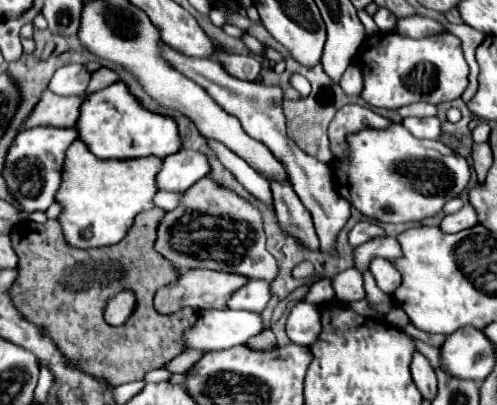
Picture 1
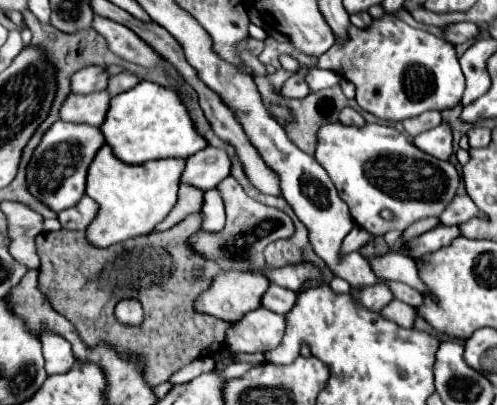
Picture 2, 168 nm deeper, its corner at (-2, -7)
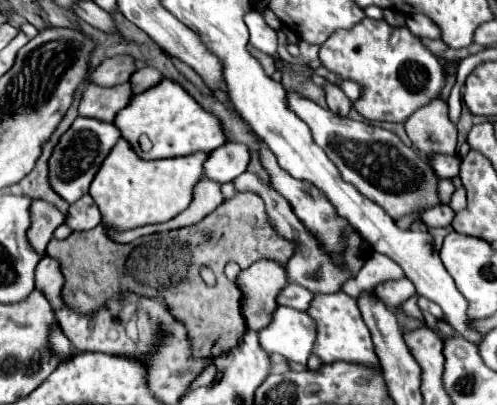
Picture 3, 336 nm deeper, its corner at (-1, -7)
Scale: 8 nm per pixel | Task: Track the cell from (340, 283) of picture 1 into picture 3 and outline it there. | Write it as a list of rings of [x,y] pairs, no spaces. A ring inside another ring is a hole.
[[[399,278],[399,280],[387,280],[387,282],[381,282],[377,288],[375,288],[377,296],[389,306],[389,308],[395,308],[395,304],[401,304],[405,302],[407,298],[411,298],[415,294],[415,286],[411,284],[411,280],[407,278]]]

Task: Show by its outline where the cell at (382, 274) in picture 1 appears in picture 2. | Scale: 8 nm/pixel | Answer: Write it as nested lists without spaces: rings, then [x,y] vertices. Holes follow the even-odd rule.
[[[388,280],[384,282],[388,288],[392,288],[390,292],[394,294],[394,298],[410,304],[410,306],[420,306],[422,304],[422,294],[414,288],[410,288],[408,284],[402,284],[402,282],[394,282],[394,280]]]

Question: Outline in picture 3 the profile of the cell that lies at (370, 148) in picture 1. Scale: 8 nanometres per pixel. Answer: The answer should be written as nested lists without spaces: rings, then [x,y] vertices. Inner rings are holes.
[[[287,90],[287,108],[305,120],[313,132],[313,142],[323,148],[329,160],[339,168],[341,178],[353,184],[365,198],[379,204],[393,220],[413,210],[427,210],[439,204],[437,174],[417,150],[405,146],[393,132],[337,116],[295,90]]]

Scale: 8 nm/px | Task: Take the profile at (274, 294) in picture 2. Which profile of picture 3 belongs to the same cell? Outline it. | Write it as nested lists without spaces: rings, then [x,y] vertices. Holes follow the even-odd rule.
[[[289,284],[283,294],[279,294],[279,304],[283,306],[291,306],[291,308],[299,308],[299,310],[307,310],[313,302],[315,294],[309,292],[307,288],[299,286],[299,284]]]

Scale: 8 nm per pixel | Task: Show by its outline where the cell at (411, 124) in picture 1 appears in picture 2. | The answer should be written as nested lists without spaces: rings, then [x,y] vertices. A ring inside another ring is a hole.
[[[442,122],[440,126],[414,136],[414,144],[422,152],[428,152],[430,156],[436,156],[440,160],[448,160],[450,154],[453,153],[453,136],[450,126]]]

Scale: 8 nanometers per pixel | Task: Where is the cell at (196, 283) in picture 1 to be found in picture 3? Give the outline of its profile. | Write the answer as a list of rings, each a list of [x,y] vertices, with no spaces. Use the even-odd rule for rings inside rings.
[[[261,260],[243,270],[237,282],[243,292],[243,318],[247,328],[267,328],[277,308],[277,294],[287,286],[285,268],[273,260]]]

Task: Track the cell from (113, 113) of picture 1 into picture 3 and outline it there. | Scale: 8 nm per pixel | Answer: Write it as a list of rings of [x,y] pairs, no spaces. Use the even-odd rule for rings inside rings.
[[[163,80],[161,84],[137,94],[135,100],[127,108],[123,108],[123,112],[119,112],[115,124],[121,130],[121,136],[129,140],[129,144],[133,144],[133,150],[145,160],[189,156],[195,152],[213,152],[215,148],[227,142],[221,120],[215,114],[203,110],[199,102],[179,82],[173,80]],[[141,134],[147,134],[153,142],[153,148],[147,154],[137,150]]]

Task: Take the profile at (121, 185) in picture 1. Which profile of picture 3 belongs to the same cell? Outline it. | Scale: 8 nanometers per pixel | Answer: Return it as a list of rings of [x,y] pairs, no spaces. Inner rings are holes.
[[[119,140],[109,152],[103,168],[91,182],[91,198],[101,210],[103,226],[107,230],[125,232],[145,224],[159,224],[175,218],[183,212],[193,198],[193,188],[199,180],[205,178],[203,162],[209,158],[207,152],[195,152],[183,158],[165,158],[165,160],[143,160],[131,148],[127,140]]]

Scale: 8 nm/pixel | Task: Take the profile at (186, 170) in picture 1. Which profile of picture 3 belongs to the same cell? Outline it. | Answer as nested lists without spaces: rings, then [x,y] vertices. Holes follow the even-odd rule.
[[[227,142],[227,144],[223,144],[223,148],[217,148],[207,158],[205,176],[219,184],[231,182],[247,170],[249,160],[251,160],[251,152],[245,144]]]

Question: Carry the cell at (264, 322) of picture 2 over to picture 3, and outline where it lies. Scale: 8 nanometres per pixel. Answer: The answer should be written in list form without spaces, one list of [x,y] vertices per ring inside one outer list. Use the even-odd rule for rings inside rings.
[[[279,306],[269,328],[259,332],[259,340],[269,354],[283,354],[297,364],[307,364],[315,338],[315,320],[307,312],[289,306]]]

